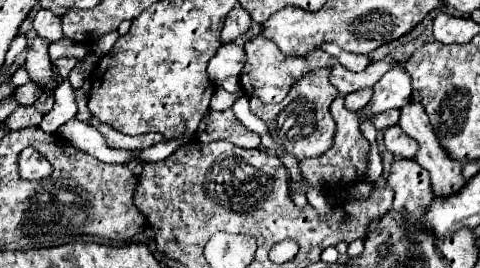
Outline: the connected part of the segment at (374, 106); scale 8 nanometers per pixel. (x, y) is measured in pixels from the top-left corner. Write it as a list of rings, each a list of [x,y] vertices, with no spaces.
[[[394,63],[394,67],[386,71],[386,75],[382,75],[382,79],[374,85],[374,95],[366,105],[366,115],[372,117],[374,113],[400,109],[408,103],[410,93],[410,75],[406,75],[402,63]]]

